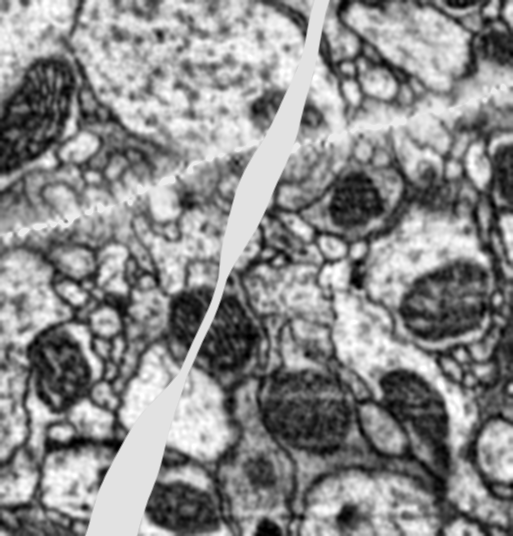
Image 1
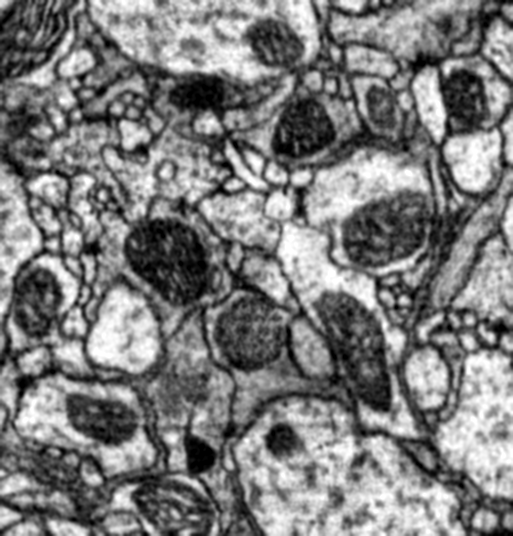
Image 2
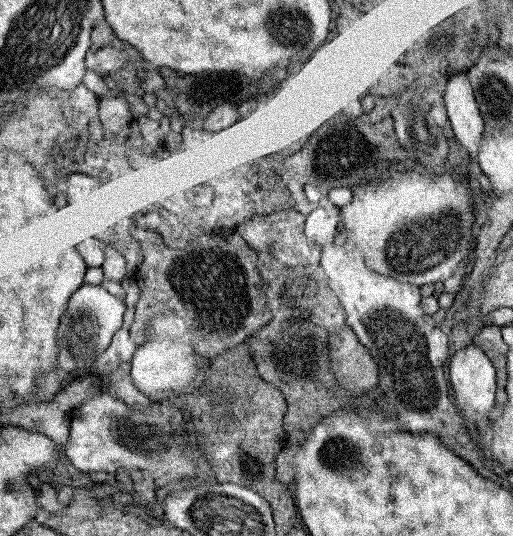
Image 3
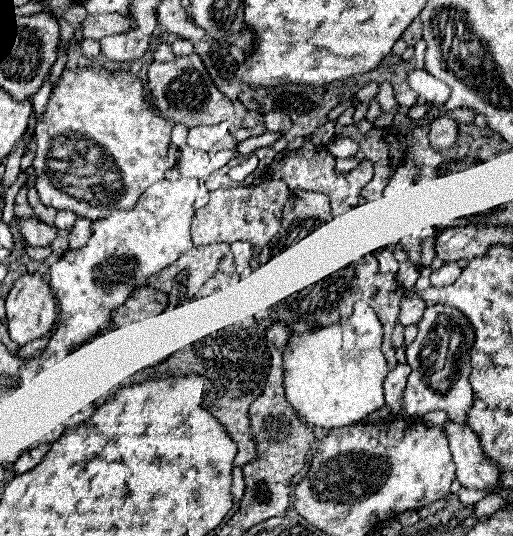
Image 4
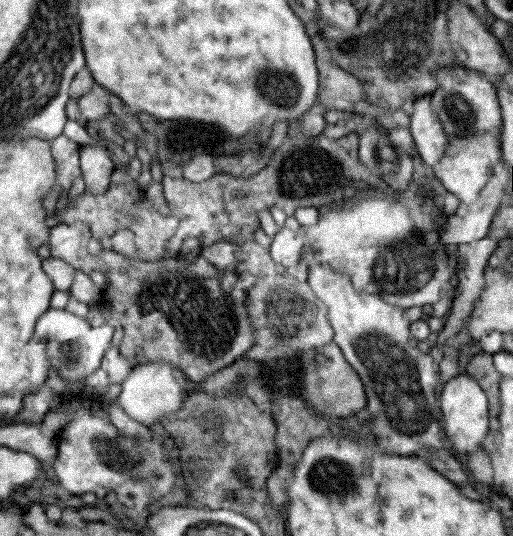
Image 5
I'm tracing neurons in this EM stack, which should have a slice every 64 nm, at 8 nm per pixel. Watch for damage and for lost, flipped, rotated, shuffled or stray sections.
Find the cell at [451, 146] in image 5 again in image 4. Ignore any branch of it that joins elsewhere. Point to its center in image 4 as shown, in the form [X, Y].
[0, 122]

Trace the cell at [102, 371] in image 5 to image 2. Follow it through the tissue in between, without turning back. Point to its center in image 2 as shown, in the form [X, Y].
[74, 326]

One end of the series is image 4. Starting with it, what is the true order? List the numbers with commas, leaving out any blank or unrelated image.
4, 1, 2, 3, 5

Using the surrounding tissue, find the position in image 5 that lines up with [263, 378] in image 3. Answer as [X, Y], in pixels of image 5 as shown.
[252, 400]

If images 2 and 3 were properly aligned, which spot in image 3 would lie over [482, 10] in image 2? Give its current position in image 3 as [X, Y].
[509, 14]

